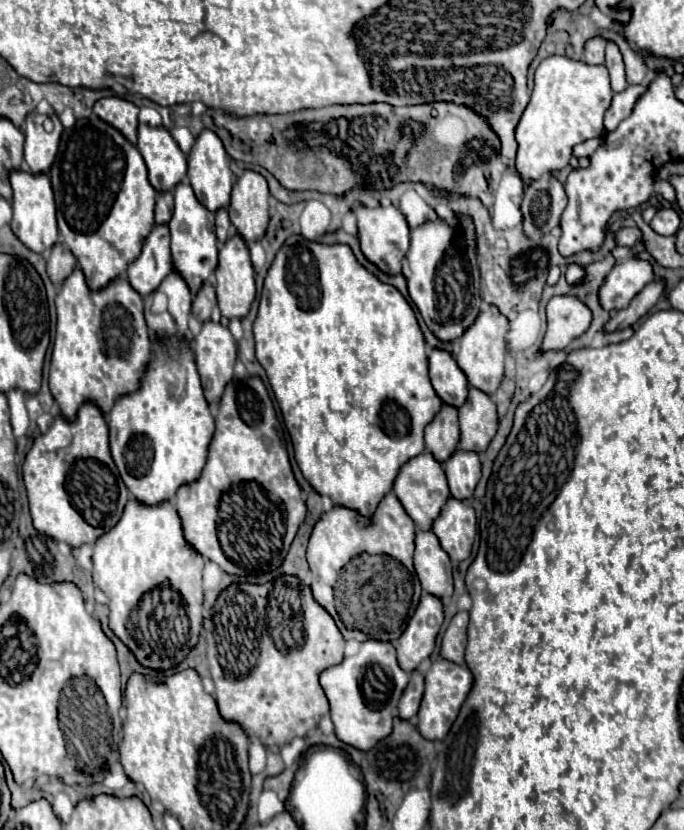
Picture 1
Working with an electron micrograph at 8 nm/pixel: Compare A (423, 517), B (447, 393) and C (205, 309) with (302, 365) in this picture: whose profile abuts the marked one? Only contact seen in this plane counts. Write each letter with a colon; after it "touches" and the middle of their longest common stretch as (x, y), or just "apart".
A: touches (401, 466)
B: touches (430, 381)
C: apart

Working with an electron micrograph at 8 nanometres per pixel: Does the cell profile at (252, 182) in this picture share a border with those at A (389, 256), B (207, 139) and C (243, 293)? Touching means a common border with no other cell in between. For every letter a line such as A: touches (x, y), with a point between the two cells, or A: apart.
A: apart
B: touches (230, 194)
C: touches (240, 236)

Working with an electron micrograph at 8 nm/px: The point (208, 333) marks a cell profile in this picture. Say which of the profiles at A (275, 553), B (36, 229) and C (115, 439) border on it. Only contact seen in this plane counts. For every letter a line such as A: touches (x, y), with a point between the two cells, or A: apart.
A: touches (223, 392)
B: apart
C: touches (199, 377)

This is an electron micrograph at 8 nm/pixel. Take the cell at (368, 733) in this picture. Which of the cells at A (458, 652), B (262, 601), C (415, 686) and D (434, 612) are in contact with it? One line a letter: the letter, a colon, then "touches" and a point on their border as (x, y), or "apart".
A: apart
B: touches (322, 687)
C: touches (402, 695)
D: touches (397, 661)

